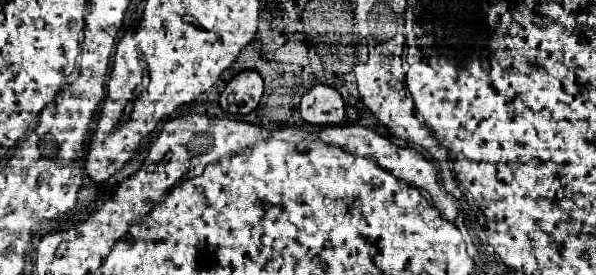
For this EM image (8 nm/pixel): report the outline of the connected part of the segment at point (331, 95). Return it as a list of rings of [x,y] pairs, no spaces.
[[[315,85],[301,97],[301,117],[311,125],[339,125],[345,119],[345,103],[337,89]]]

